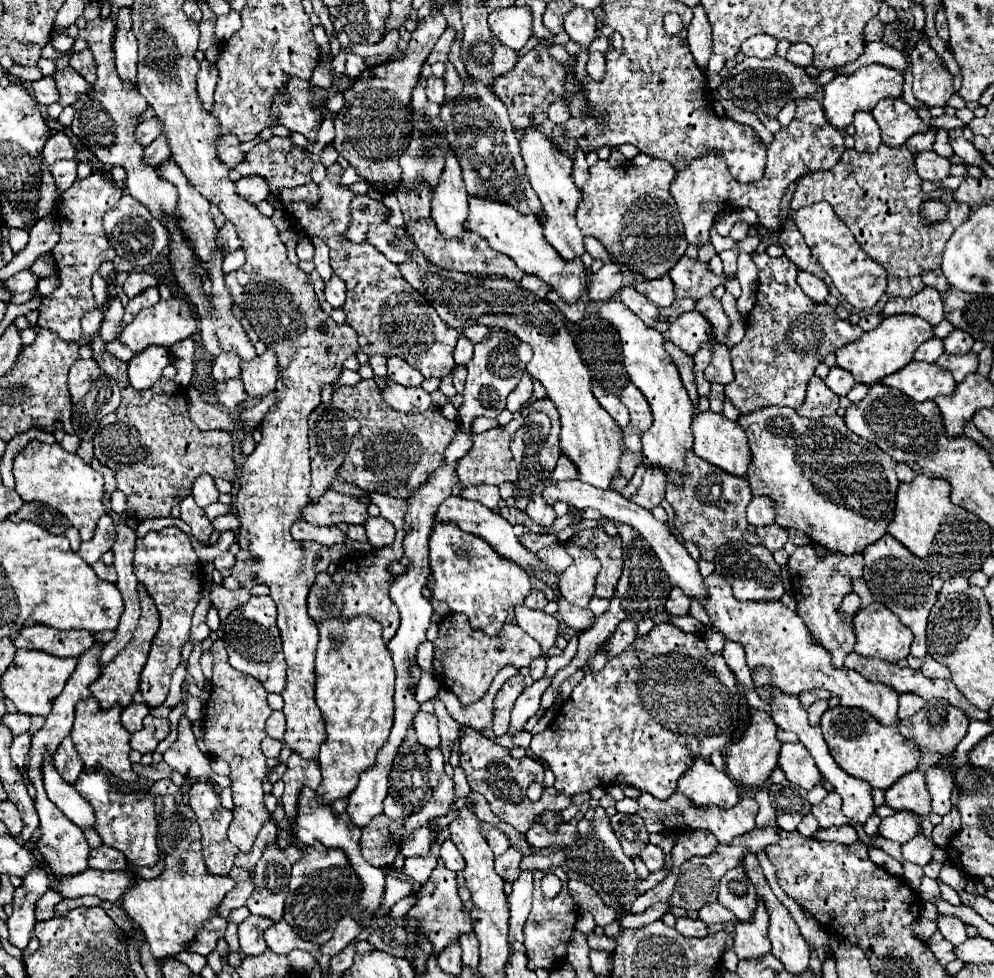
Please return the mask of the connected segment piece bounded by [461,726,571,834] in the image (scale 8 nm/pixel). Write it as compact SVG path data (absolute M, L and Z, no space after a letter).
M463 726L463 738L461 738L461 766L465 770L467 782L471 786L473 792L479 792L491 806L491 812L511 824L517 832L525 834L531 824L535 822L535 816L545 812L545 810L553 810L553 812L561 812L563 808L567 808L571 804L571 796L565 796L561 792L557 792L555 788L545 788L543 796L537 802L531 802L527 798L527 788L537 782L543 784L543 764L537 762L531 756L523 756L523 758L513 758L509 756L509 750L497 746L495 742L491 742L489 738L481 736L477 730Z

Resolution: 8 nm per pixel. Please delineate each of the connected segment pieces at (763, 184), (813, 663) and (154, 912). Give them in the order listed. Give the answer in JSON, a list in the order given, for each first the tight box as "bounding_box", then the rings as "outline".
[{"bounding_box":[671,98,843,246],"outline":[[[803,98],[797,102],[793,122],[775,132],[773,142],[767,146],[767,168],[763,180],[753,184],[735,182],[721,156],[703,156],[701,160],[693,160],[689,168],[681,170],[671,184],[671,196],[679,208],[687,242],[695,246],[705,244],[709,240],[709,228],[713,226],[719,210],[731,206],[751,208],[757,212],[761,226],[769,230],[781,230],[781,198],[785,196],[787,186],[807,172],[831,170],[839,162],[843,152],[843,134],[825,120],[823,104],[815,98]]]},{"bounding_box":[705,574,897,724],"outline":[[[711,574],[705,578],[705,586],[709,588],[709,600],[705,602],[705,610],[715,626],[727,640],[739,642],[745,648],[749,668],[757,664],[769,664],[773,668],[773,678],[783,692],[799,694],[811,688],[825,688],[839,698],[843,706],[855,706],[867,710],[877,716],[881,724],[897,724],[897,692],[885,684],[873,684],[865,680],[859,672],[849,668],[835,668],[831,662],[831,654],[809,636],[803,620],[797,612],[789,610],[781,602],[777,604],[753,604],[741,602],[731,594],[731,588],[723,576]]]},{"bounding_box":[121,796,235,960],"outline":[[[163,796],[159,832],[165,854],[163,872],[153,880],[143,880],[133,874],[135,880],[121,898],[123,910],[133,920],[133,924],[143,930],[157,960],[185,950],[203,922],[213,918],[215,906],[235,886],[229,876],[213,876],[207,872],[201,852],[201,830],[195,812],[187,802],[177,802],[175,796]]]}]

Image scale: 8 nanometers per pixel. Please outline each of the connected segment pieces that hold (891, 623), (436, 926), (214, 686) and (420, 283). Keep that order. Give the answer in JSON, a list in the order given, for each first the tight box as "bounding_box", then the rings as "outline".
[{"bounding_box":[855,602,913,662],"outline":[[[881,602],[861,608],[855,614],[855,652],[867,658],[897,662],[909,656],[913,632]]]},{"bounding_box":[413,858,473,954],"outline":[[[437,858],[437,866],[433,868],[429,880],[421,886],[417,908],[413,908],[413,926],[421,928],[421,932],[425,932],[429,936],[429,940],[433,944],[433,952],[437,952],[437,954],[441,952],[441,948],[445,948],[445,944],[449,944],[449,940],[457,940],[459,934],[473,930],[469,912],[465,912],[463,902],[457,896],[455,872],[445,868],[441,858]]]},{"bounding_box":[203,639,273,852],"outline":[[[217,639],[211,646],[213,654],[213,676],[211,676],[211,698],[205,704],[205,734],[203,742],[207,746],[207,752],[215,758],[221,758],[231,768],[231,790],[233,790],[233,822],[229,826],[229,840],[241,850],[249,852],[257,832],[261,826],[271,818],[265,804],[263,804],[263,776],[265,776],[265,756],[261,752],[261,740],[267,736],[265,722],[273,714],[273,710],[267,706],[267,690],[261,686],[259,680],[255,680],[249,674],[237,672],[227,662],[227,650],[225,641]]]},{"bounding_box":[397,250,625,490],"outline":[[[415,250],[411,258],[397,264],[403,278],[421,292],[421,296],[437,310],[439,318],[451,328],[467,328],[473,324],[485,324],[493,330],[505,330],[517,336],[533,348],[533,358],[527,364],[531,376],[535,376],[547,390],[561,414],[561,452],[567,456],[579,474],[581,482],[587,482],[601,490],[613,490],[613,478],[619,474],[619,460],[625,452],[621,440],[621,428],[607,416],[607,412],[595,402],[591,392],[589,372],[577,354],[571,334],[563,324],[563,314],[547,300],[539,300],[531,292],[525,292],[519,284],[493,278],[471,276],[455,270],[433,266],[421,250]]]}]

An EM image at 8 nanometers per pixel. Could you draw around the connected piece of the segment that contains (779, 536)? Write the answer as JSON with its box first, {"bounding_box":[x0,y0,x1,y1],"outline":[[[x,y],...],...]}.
{"bounding_box":[665,450,787,562],"outline":[[[691,450],[685,456],[683,486],[677,488],[669,484],[665,498],[675,510],[675,528],[679,530],[683,540],[697,544],[701,556],[709,562],[713,562],[717,550],[727,542],[745,540],[747,544],[761,544],[771,552],[781,550],[787,542],[787,530],[783,530],[781,526],[771,524],[769,528],[753,528],[745,520],[745,508],[753,500],[753,494],[749,492],[749,484],[745,478],[727,474],[725,470],[695,456],[695,452]]]}

